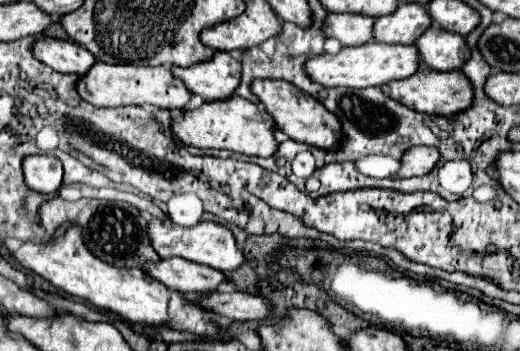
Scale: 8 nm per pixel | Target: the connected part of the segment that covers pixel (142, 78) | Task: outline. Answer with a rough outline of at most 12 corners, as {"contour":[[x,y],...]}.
{"contour":[[96,62],[76,90],[92,106],[186,108],[164,66]]}

